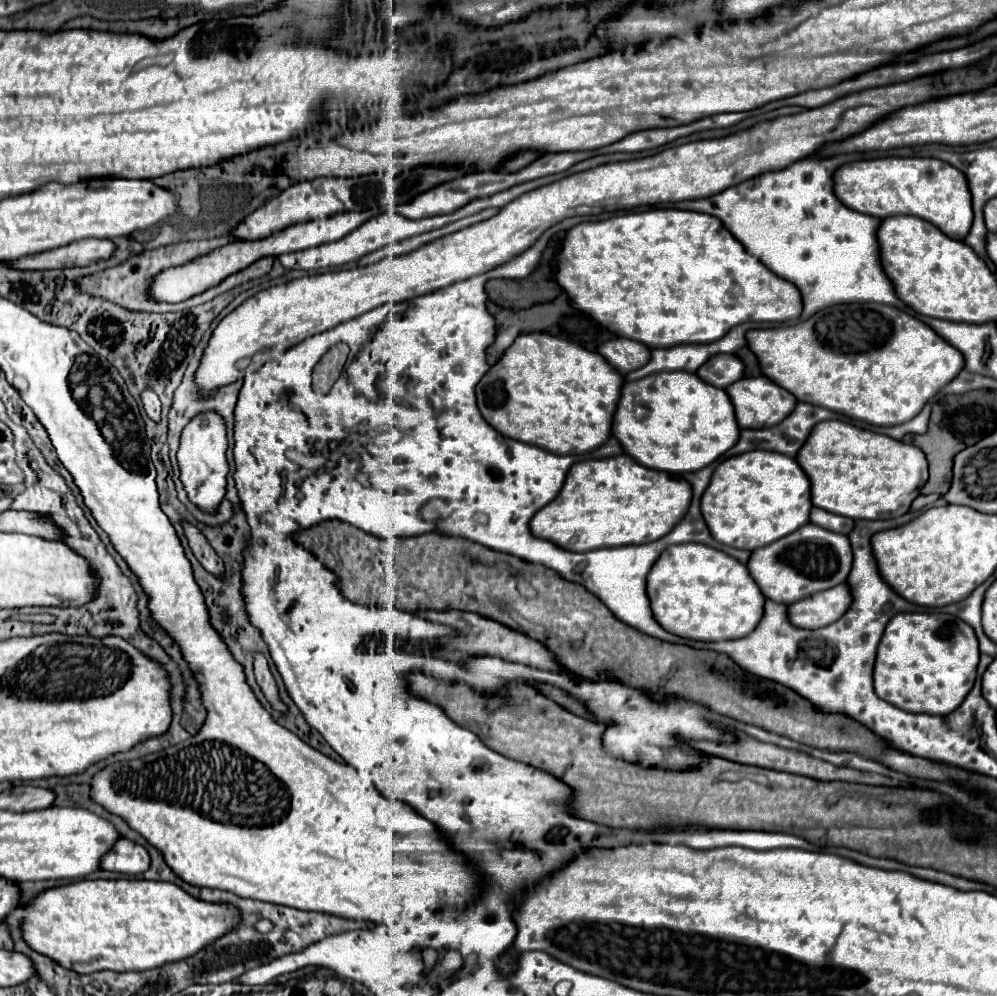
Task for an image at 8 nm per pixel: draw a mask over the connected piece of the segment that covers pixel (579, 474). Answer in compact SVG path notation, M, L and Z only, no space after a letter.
M628 454L602 460L576 462L560 494L530 520L534 536L546 538L570 552L592 548L646 544L666 536L688 512L692 500L690 484L678 476L640 466Z

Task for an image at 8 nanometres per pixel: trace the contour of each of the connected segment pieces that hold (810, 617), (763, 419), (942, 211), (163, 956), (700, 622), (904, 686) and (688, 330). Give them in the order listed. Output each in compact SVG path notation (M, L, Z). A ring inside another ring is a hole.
M842 582L840 586L834 586L832 590L822 590L820 594L814 594L814 596L808 596L808 598L796 602L796 604L790 604L788 618L798 628L824 628L826 624L832 624L838 618L842 618L850 604L852 604L852 588L848 582Z
M742 378L726 388L740 428L764 428L782 422L796 406L796 398L770 378Z
M876 158L844 164L834 172L834 192L852 210L880 220L898 214L918 216L954 240L966 238L974 218L968 180L954 166L934 158Z
M126 878L80 880L46 890L24 908L22 918L24 940L30 948L80 974L160 968L166 962L190 958L240 922L234 906L200 902L172 882Z
M676 544L662 552L648 574L648 598L660 626L682 638L718 642L750 634L764 614L764 594L748 568L706 544Z
M942 612L896 614L880 640L874 666L876 694L906 710L947 716L972 690L978 666L978 638L970 624Z
M658 208L658 210L648 210L648 212L638 212L638 214L622 214L622 216L612 216L602 222L582 222L568 230L560 256L558 256L558 272L556 272L558 284L566 290L570 302L574 308L586 312L592 316L596 322L606 326L610 332L638 340L642 344L648 344L650 348L668 348L668 346L678 346L678 344L706 344L706 342L716 342L720 340L730 328L742 324L742 322L786 322L786 320L796 320L802 314L802 296L800 290L776 276L772 270L768 270L758 258L750 256L744 246L722 226L722 222L716 216L708 216L704 212L692 212L692 210L670 210L670 208Z

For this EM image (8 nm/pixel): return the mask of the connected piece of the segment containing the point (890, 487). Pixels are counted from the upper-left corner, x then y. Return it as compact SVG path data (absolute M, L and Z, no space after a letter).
M824 420L812 428L796 462L810 478L812 504L854 520L890 520L906 514L928 480L928 460L920 448L840 420Z

